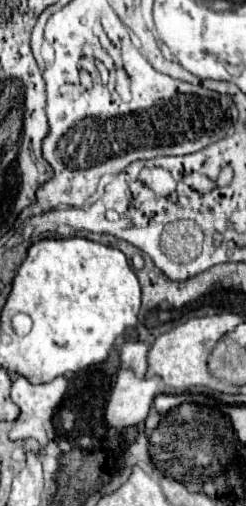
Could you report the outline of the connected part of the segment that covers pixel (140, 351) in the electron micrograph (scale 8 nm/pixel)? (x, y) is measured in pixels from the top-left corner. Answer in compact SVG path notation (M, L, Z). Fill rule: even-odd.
M127 341L119 349L119 357L121 357L121 363L135 373L135 377L143 377L147 371L147 351L149 351L149 343Z

